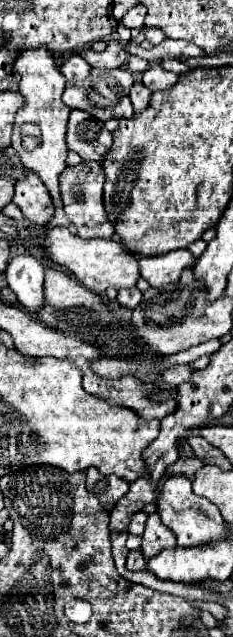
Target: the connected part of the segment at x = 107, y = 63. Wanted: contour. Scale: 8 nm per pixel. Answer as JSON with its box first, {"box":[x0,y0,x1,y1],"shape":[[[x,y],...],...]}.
{"box":[80,41,128,69],"shape":[[[110,41],[106,51],[102,53],[86,49],[86,51],[80,51],[80,55],[84,57],[84,61],[88,61],[92,67],[98,67],[98,69],[116,69],[116,67],[122,67],[128,59],[128,53],[122,41]]]}

